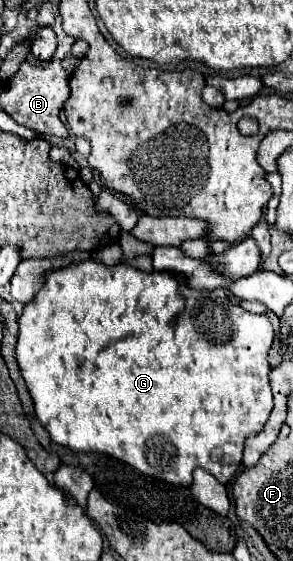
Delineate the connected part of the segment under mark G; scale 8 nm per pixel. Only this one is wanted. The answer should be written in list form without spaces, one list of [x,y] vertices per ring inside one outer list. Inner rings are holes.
[[[83,261],[79,265],[69,265],[65,269],[49,271],[43,289],[35,295],[33,303],[27,303],[23,309],[23,315],[19,317],[19,339],[17,339],[17,363],[21,367],[21,375],[27,383],[27,389],[33,397],[35,405],[35,415],[41,421],[41,425],[49,431],[51,441],[63,447],[69,447],[71,451],[83,453],[83,451],[93,451],[93,453],[105,453],[111,455],[143,475],[173,483],[173,485],[183,485],[189,487],[193,481],[193,469],[203,467],[209,471],[217,481],[227,483],[235,475],[245,439],[257,435],[265,421],[269,419],[269,413],[273,409],[273,395],[269,387],[269,363],[267,363],[267,351],[273,345],[273,325],[265,315],[253,315],[239,305],[235,305],[223,289],[199,289],[193,291],[185,285],[185,279],[173,271],[137,271],[131,265],[115,265],[107,267],[97,261]]]

